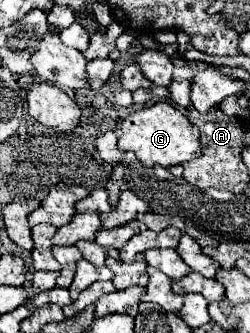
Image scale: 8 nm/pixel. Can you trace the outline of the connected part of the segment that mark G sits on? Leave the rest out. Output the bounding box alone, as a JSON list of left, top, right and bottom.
[119,102,201,168]

